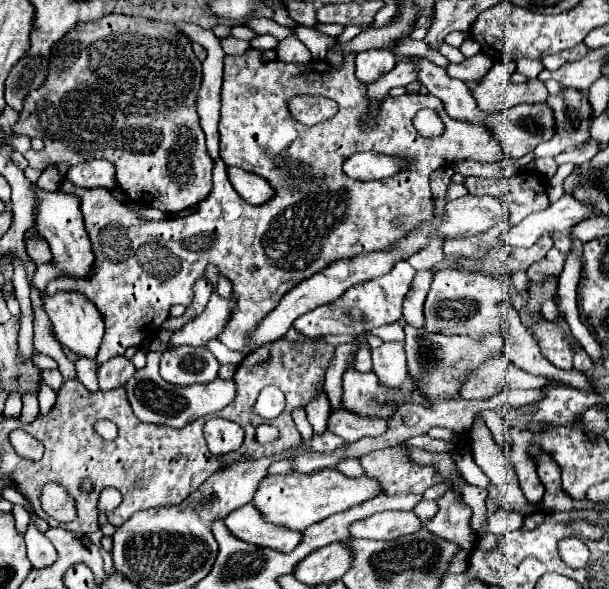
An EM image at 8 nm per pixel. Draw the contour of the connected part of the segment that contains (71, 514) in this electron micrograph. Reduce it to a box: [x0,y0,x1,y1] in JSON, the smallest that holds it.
[42,483,76,521]

